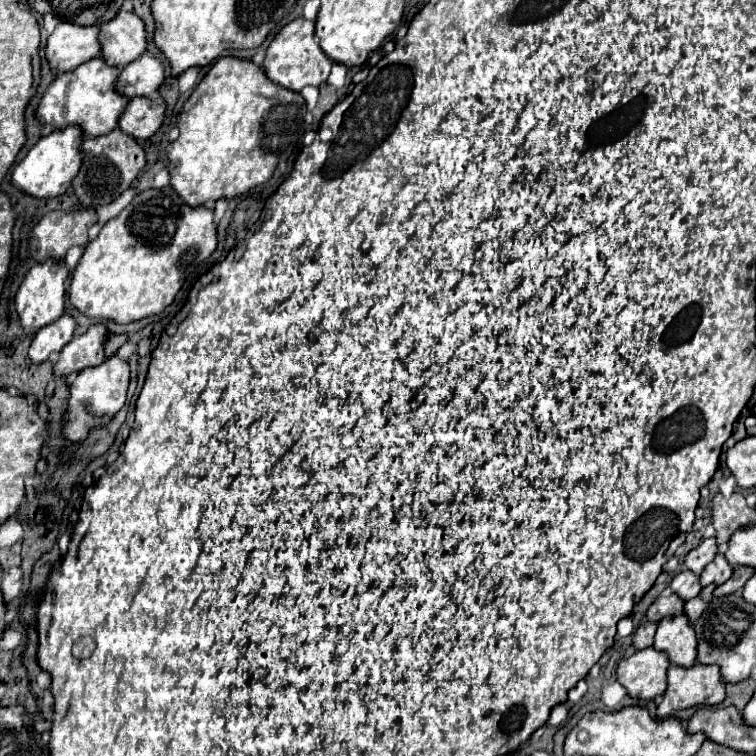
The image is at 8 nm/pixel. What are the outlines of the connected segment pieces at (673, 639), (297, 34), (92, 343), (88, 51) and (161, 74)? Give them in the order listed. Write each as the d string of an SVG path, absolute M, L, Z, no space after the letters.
M667 616L659 622L655 634L655 650L667 652L669 660L679 666L695 666L697 662L697 638L687 616Z
M295 18L277 32L271 46L267 48L267 58L263 62L263 68L273 82L295 92L301 92L305 86L325 84L331 66L331 58L325 56L325 52L319 48L319 42L315 42L315 24L305 18Z
M93 324L89 330L81 336L75 336L59 354L59 360L55 364L55 374L71 374L79 372L87 366L97 366L105 360L103 344L107 338L107 328L103 324Z
M61 22L47 38L47 60L57 72L75 70L79 64L97 58L101 54L101 42L97 42L99 26L77 26Z
M143 54L135 62L127 64L117 80L117 92L135 98L135 96L151 96L159 90L165 80L165 66L159 58Z

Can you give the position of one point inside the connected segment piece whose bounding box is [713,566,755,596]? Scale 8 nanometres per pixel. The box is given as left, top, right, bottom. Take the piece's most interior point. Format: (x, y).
(742, 573)

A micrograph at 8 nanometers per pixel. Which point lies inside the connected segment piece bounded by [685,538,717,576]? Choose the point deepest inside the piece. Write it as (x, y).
(698, 558)

